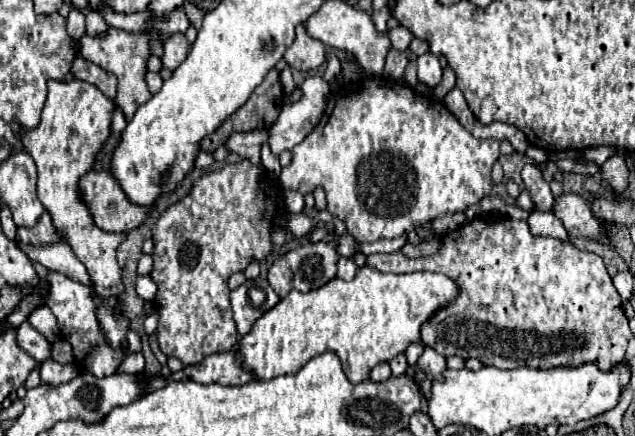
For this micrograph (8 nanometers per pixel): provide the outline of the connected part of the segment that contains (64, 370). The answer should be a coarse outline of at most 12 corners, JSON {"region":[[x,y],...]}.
{"region":[[46,359],[40,379],[48,385],[68,383],[78,375],[74,363]]}

